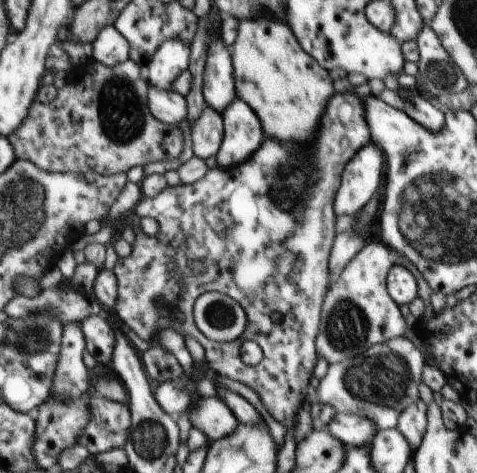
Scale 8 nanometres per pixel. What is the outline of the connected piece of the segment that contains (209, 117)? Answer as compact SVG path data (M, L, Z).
M204 105L203 114L191 127L191 142L194 156L207 160L220 149L224 137L224 122L222 114L215 112L209 105Z

